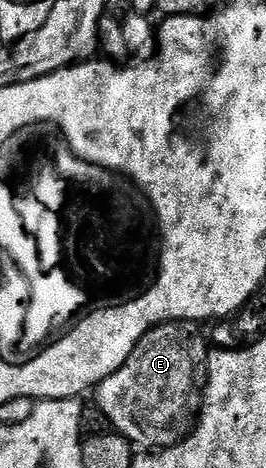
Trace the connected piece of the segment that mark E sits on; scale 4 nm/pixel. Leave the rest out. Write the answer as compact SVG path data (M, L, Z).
M189 322L153 325L139 338L119 370L112 372L95 389L97 408L109 419L113 427L110 429L138 449L171 448L180 444L191 431L195 401L199 396L197 371L200 368L202 371L207 356L207 347L193 328L196 327Z

